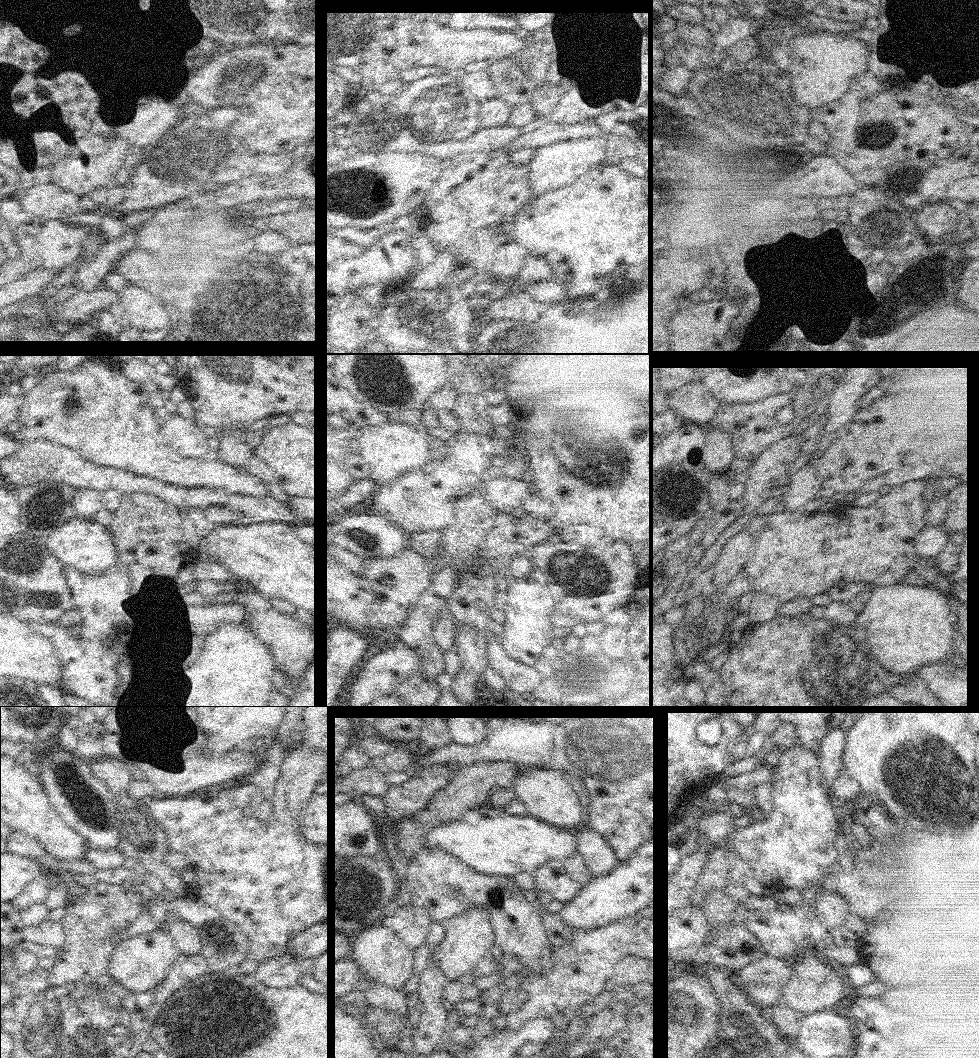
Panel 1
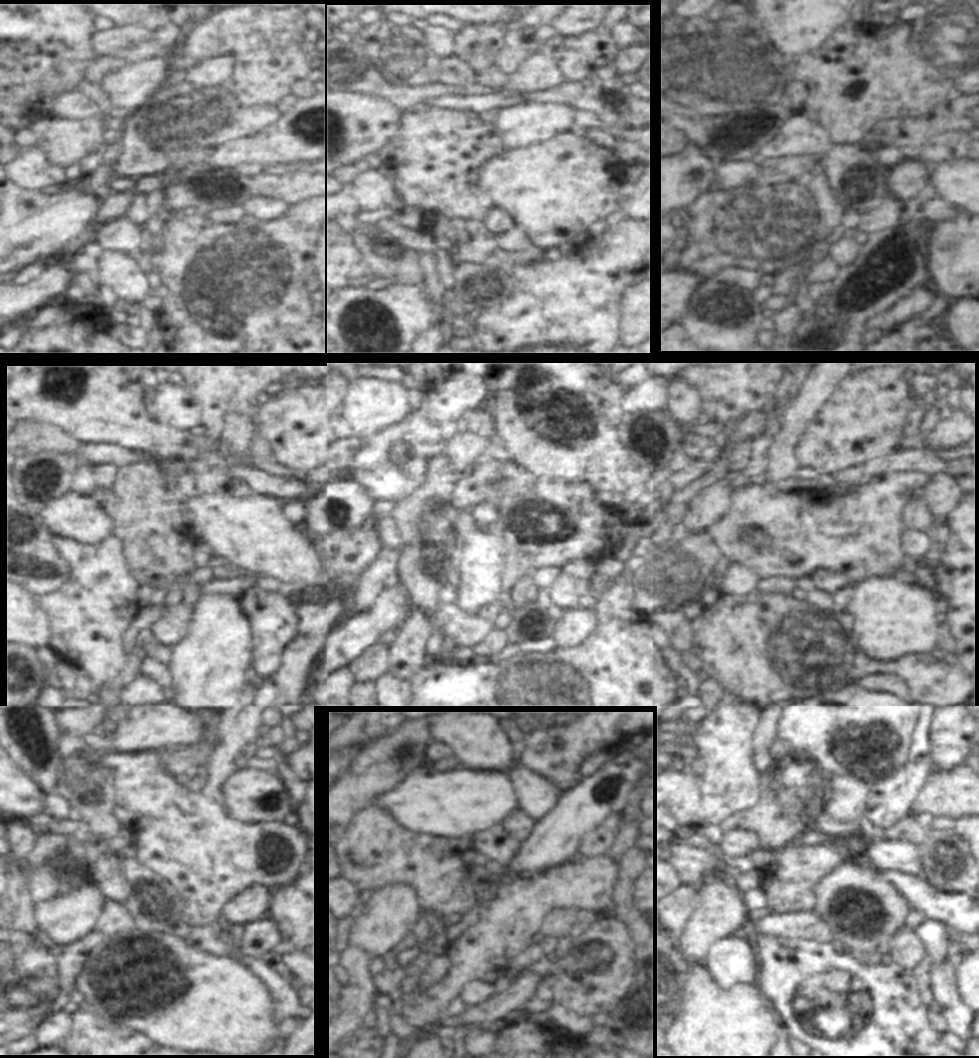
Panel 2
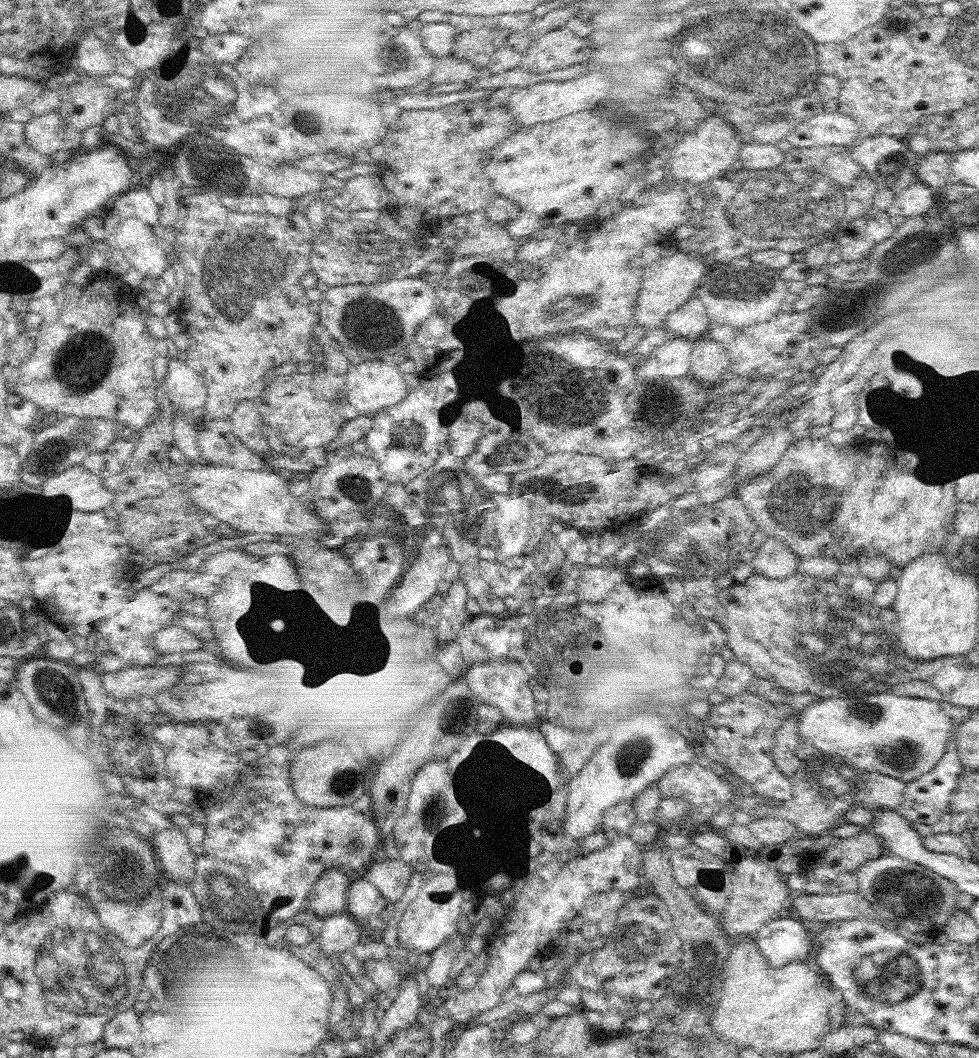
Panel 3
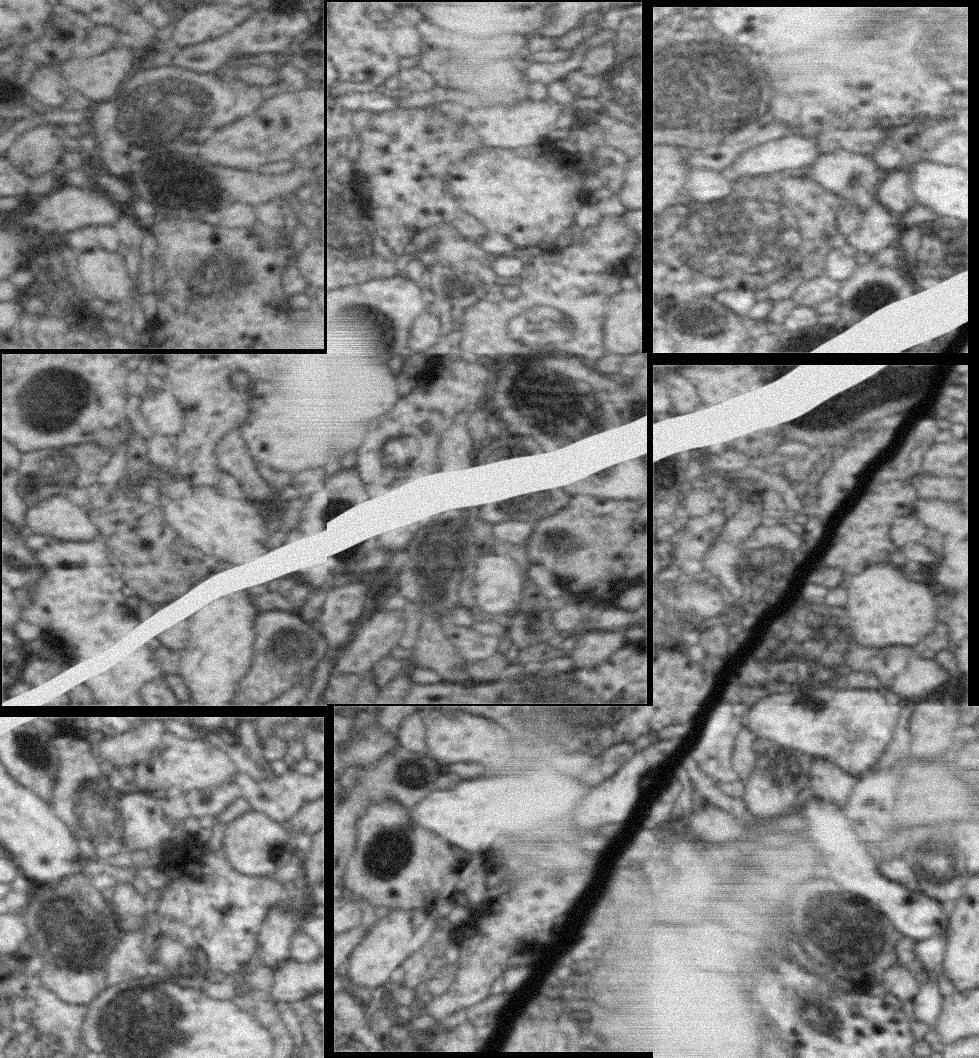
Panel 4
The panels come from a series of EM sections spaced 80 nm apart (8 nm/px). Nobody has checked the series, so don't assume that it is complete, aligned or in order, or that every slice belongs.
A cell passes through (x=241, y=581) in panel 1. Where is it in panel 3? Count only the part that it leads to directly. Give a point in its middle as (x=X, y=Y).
(x=328, y=579)

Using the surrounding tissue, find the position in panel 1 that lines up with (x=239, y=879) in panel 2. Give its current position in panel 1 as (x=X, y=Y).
(x=314, y=911)

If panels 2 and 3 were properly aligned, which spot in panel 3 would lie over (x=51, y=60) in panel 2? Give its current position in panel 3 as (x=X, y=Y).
(x=75, y=14)

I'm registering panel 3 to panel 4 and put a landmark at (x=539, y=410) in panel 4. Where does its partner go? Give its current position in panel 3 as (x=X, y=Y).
(x=542, y=402)

